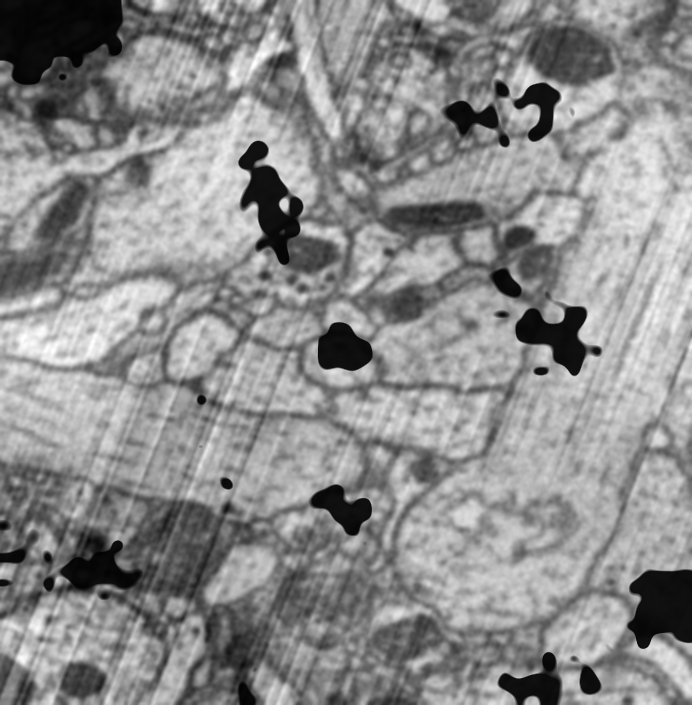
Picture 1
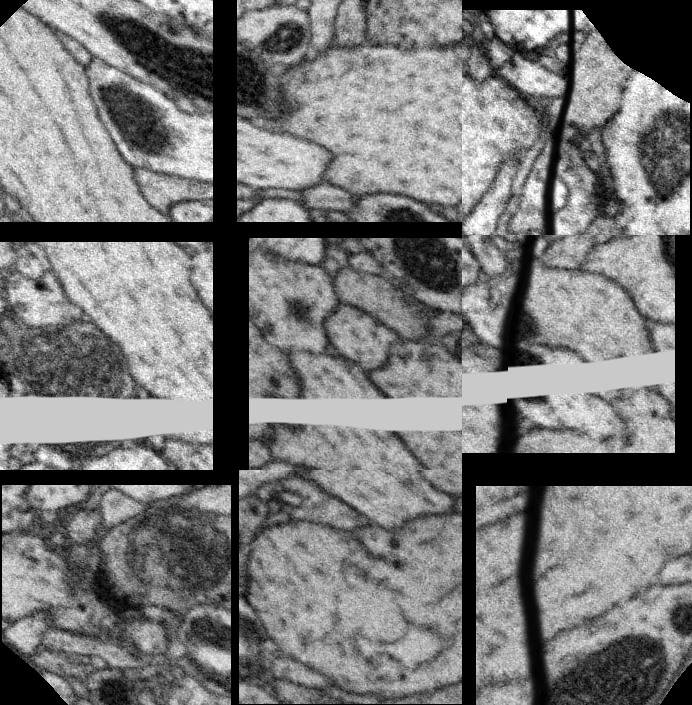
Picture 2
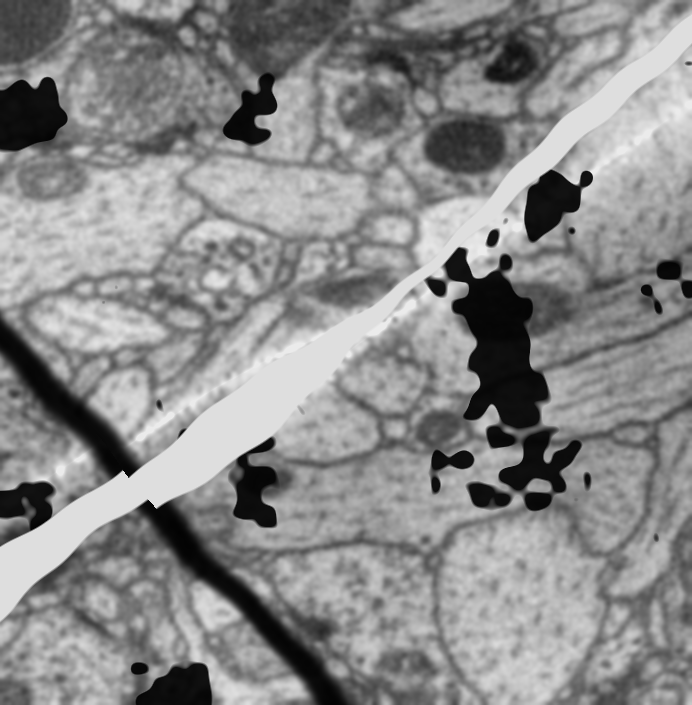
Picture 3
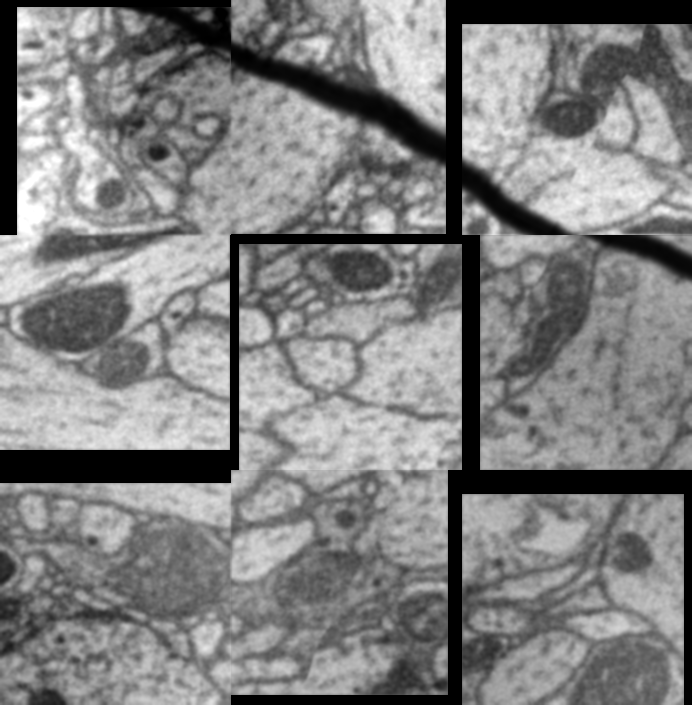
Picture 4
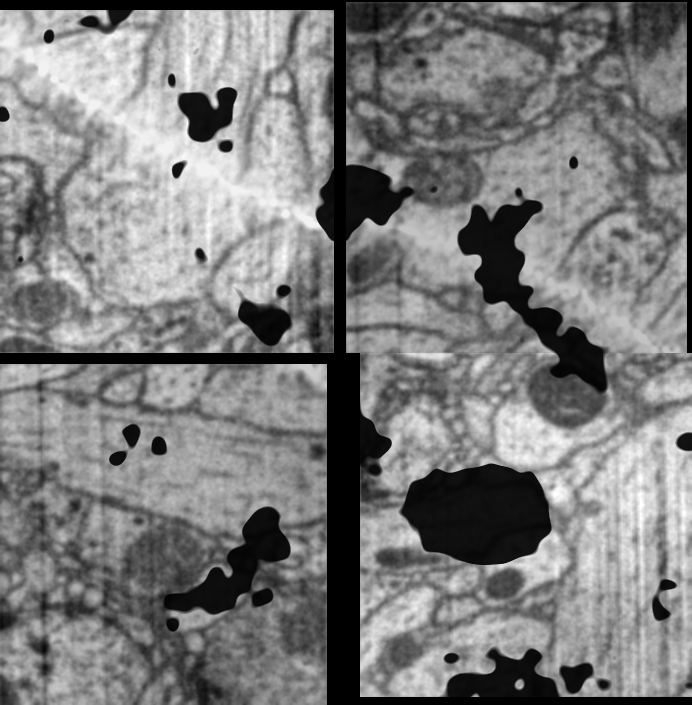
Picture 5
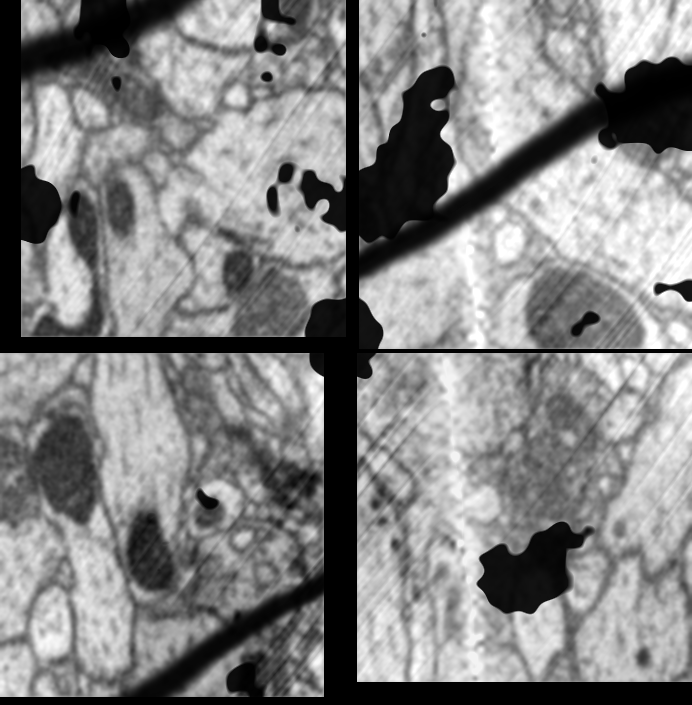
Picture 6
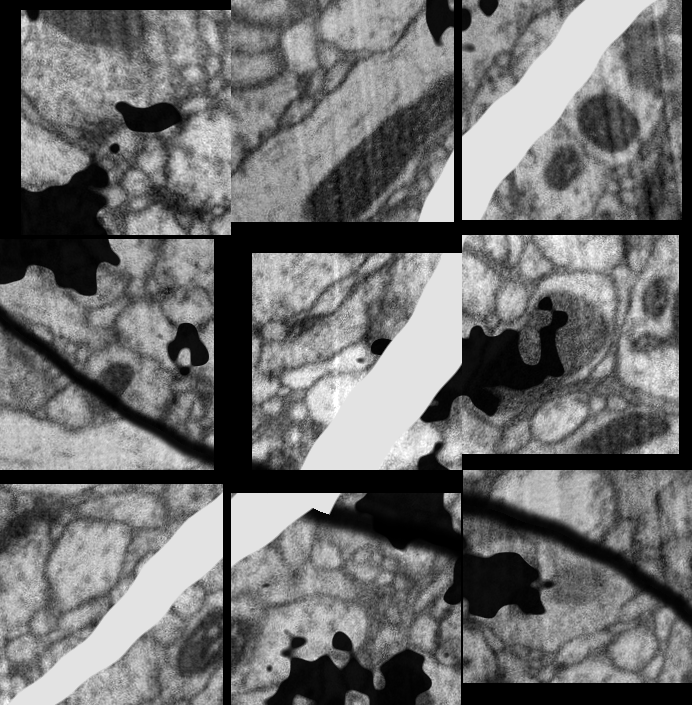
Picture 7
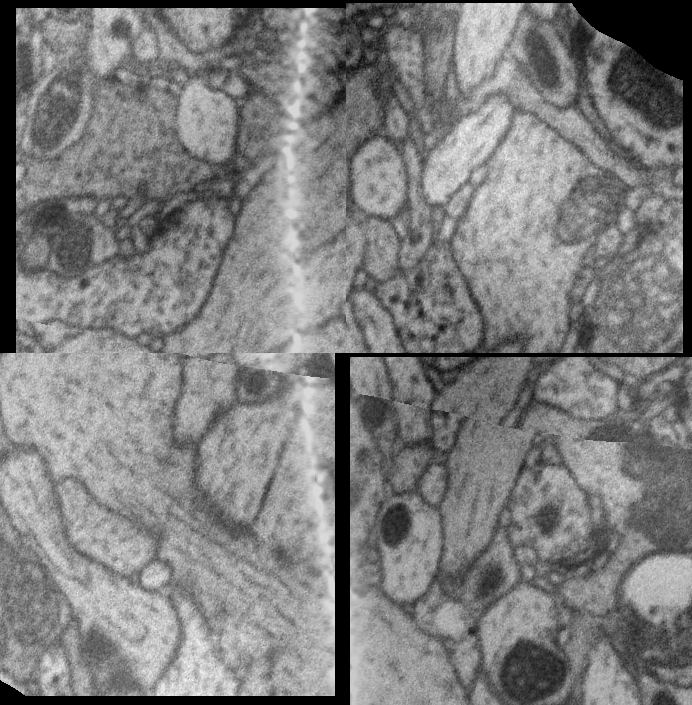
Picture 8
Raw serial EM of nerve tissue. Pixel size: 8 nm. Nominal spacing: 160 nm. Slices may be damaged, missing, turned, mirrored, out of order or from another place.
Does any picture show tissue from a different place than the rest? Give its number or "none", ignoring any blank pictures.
7

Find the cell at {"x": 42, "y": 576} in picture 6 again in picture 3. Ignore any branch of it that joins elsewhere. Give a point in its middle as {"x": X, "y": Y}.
{"x": 317, "y": 425}

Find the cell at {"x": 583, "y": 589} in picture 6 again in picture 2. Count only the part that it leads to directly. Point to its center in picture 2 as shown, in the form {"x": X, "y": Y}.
{"x": 193, "y": 462}

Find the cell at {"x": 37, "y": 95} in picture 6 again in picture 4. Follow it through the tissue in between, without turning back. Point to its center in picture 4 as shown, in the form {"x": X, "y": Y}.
{"x": 515, "y": 241}

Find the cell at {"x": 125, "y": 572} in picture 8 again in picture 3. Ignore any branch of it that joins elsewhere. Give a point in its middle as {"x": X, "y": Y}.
{"x": 281, "y": 509}

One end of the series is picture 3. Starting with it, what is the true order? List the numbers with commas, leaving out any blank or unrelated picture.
3, 8, 5, 1, 2, 4, 6

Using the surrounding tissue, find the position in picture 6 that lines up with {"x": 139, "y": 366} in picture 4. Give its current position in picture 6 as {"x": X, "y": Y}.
{"x": 5, "y": 498}

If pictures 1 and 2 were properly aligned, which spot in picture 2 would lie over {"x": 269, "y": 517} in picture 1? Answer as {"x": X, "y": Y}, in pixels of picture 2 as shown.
{"x": 168, "y": 443}

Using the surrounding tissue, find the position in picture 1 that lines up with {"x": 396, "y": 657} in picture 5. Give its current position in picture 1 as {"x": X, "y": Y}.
{"x": 391, "y": 318}

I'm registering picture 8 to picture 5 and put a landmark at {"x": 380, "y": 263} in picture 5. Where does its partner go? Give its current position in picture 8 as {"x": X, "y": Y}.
{"x": 551, "y": 110}

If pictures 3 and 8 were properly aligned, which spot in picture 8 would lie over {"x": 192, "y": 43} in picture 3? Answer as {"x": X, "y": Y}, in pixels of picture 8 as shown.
{"x": 653, "y": 386}

